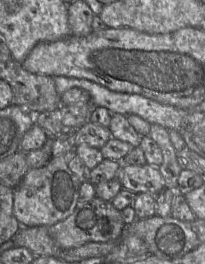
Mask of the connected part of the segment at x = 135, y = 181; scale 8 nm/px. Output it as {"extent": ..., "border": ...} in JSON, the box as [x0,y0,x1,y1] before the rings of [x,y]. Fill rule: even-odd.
{"extent":[116,164,166,196],"border":[[[123,164],[116,179],[120,181],[124,189],[135,193],[150,193],[157,196],[166,188],[159,167],[149,164],[144,166]]]}

